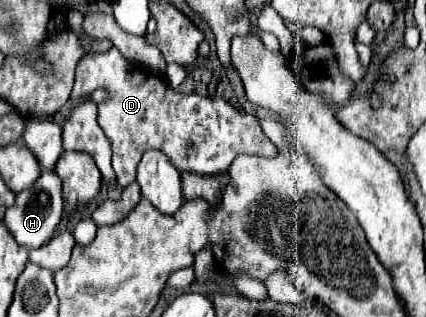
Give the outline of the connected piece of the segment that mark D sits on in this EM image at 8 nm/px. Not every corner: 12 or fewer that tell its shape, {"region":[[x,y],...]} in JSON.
{"region":[[117,47],[77,63],[71,101],[102,87],[121,187],[149,149],[223,175],[277,155],[257,117],[175,93]]}

